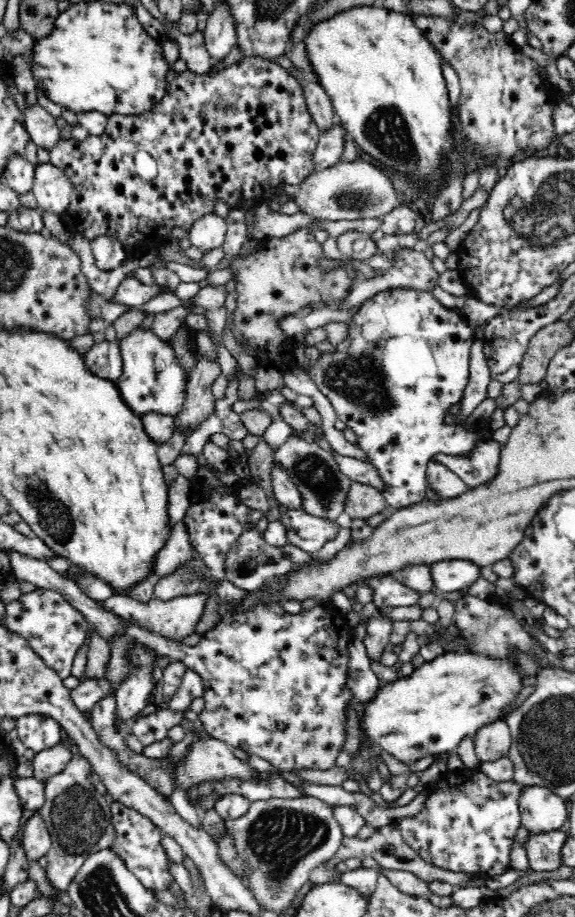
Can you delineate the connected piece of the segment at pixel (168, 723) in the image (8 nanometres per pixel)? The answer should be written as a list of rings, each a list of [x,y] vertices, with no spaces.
[[[160,709],[146,716],[136,719],[132,724],[132,730],[143,746],[148,746],[152,742],[164,740],[168,731],[179,726],[185,721],[183,711],[174,711],[172,709]]]

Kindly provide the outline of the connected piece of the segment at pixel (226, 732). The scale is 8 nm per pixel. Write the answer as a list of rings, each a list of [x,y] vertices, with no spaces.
[[[258,603],[250,607],[243,613],[234,613],[229,617],[221,620],[212,630],[201,635],[201,641],[195,646],[187,646],[172,638],[162,637],[158,633],[148,631],[131,619],[122,618],[122,626],[126,628],[128,636],[136,641],[142,641],[145,645],[152,647],[158,655],[167,656],[172,662],[180,661],[186,665],[186,668],[192,669],[202,677],[203,680],[203,698],[205,700],[205,707],[199,714],[199,719],[204,725],[204,729],[209,736],[218,740],[222,740],[234,746],[234,748],[241,748],[248,752],[248,754],[256,754],[264,760],[268,760],[272,766],[280,770],[281,774],[286,772],[294,772],[296,769],[314,769],[314,770],[328,770],[336,766],[338,756],[342,752],[344,742],[346,740],[346,707],[348,705],[354,707],[354,700],[351,692],[346,686],[348,665],[349,665],[349,644],[354,639],[354,631],[345,619],[346,614],[342,614],[336,610],[332,603],[329,606],[324,606],[318,603],[310,610],[302,610],[298,614],[289,614],[282,609],[280,603]]]

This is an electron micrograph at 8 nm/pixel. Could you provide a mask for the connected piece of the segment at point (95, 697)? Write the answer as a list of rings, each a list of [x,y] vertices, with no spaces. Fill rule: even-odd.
[[[106,676],[100,679],[83,677],[80,679],[79,685],[70,690],[70,697],[72,697],[76,709],[80,710],[80,712],[86,712],[92,710],[98,700],[110,696],[113,691],[113,684]]]

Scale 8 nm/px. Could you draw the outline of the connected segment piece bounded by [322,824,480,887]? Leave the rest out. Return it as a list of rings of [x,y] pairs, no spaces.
[[[389,824],[380,828],[376,828],[374,834],[365,839],[360,839],[358,836],[348,837],[343,836],[340,848],[334,853],[332,858],[329,858],[323,866],[329,866],[329,868],[335,868],[336,864],[340,862],[347,862],[349,858],[357,858],[361,861],[366,858],[372,858],[382,868],[388,868],[388,870],[403,870],[414,873],[418,878],[421,878],[427,883],[433,880],[441,880],[442,882],[449,882],[455,887],[466,887],[467,878],[474,879],[480,876],[471,875],[462,872],[452,872],[443,868],[438,868],[420,858],[416,851],[412,850],[408,844],[404,842],[402,835],[396,830],[395,824]]]

